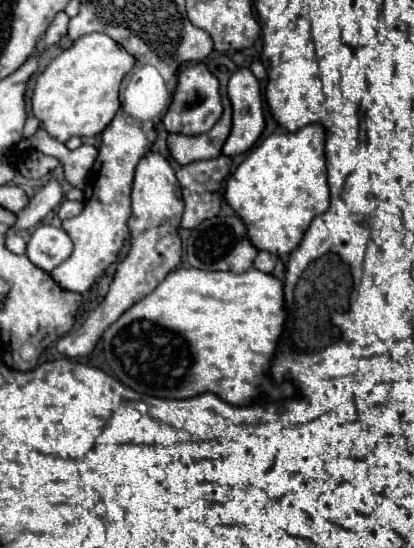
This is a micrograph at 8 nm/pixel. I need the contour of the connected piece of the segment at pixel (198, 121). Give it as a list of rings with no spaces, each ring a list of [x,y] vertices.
[[[193,65],[179,73],[179,85],[171,99],[171,105],[163,117],[163,125],[167,133],[181,135],[199,135],[209,131],[223,113],[223,105],[219,99],[219,81],[205,65]]]

